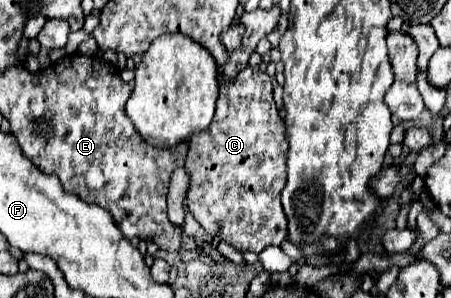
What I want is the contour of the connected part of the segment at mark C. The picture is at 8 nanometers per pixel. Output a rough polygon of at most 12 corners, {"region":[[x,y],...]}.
{"region":[[247,67],[189,139],[189,211],[237,251],[281,245],[285,125]]}

